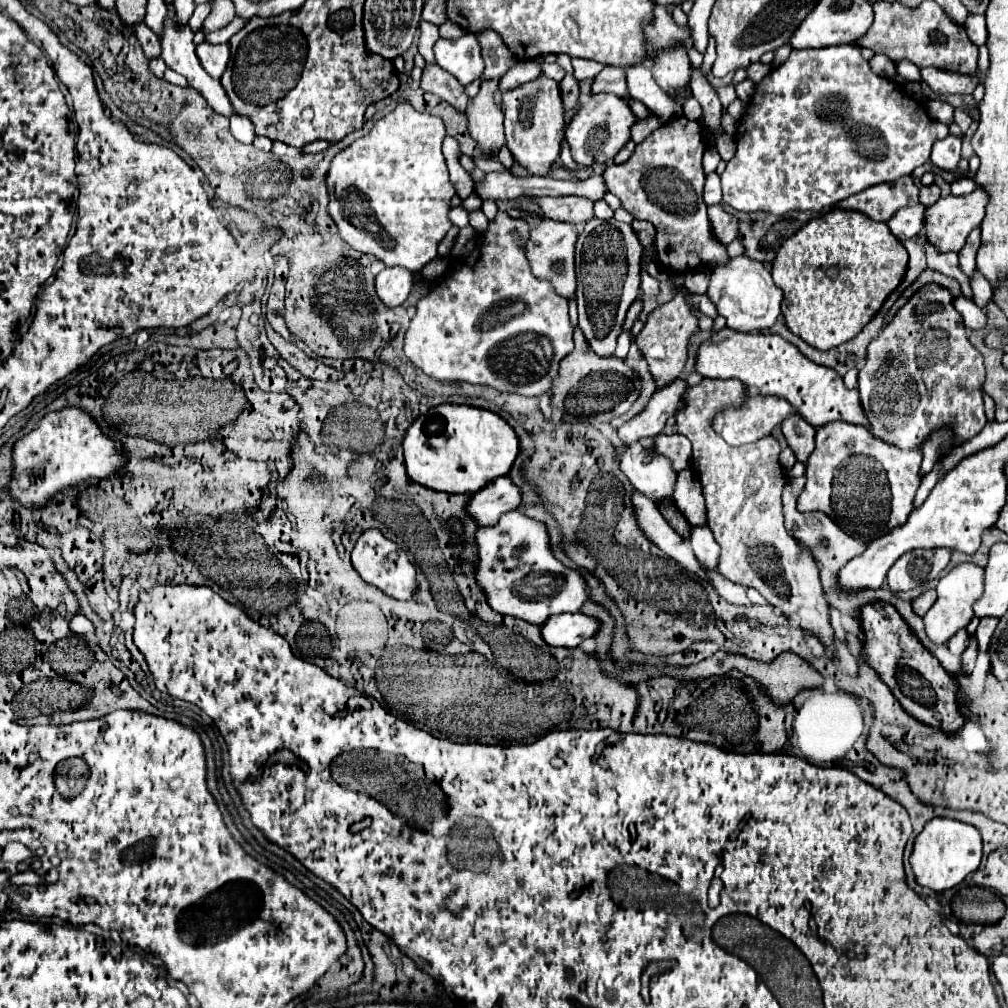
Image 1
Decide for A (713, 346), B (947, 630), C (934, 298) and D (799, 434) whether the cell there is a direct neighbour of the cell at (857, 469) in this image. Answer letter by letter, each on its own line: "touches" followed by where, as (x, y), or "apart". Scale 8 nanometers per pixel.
A: touches (841, 420)
B: apart
C: touches (887, 442)
D: touches (814, 445)

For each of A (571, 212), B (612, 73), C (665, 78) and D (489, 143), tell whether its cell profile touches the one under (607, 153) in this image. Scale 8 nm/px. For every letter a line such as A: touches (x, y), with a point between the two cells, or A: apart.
A: apart
B: touches (611, 92)
C: apart
D: apart

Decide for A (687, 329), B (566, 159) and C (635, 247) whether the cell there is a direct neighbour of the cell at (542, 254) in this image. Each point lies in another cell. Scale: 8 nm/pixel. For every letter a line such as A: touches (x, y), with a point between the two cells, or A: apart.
A: apart
B: apart
C: touches (575, 267)

